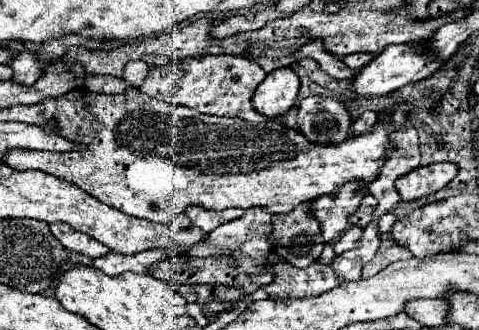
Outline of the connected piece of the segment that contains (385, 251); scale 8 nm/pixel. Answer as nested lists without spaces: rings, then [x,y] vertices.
[[[386,239],[386,241],[382,241],[382,245],[380,245],[378,253],[374,255],[374,259],[362,269],[362,277],[368,279],[368,277],[376,275],[380,269],[388,267],[390,263],[396,263],[398,259],[412,259],[412,257],[414,257],[414,255],[412,255],[408,249],[398,247],[392,239]]]

